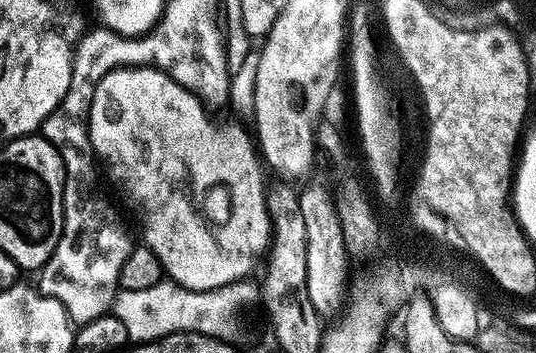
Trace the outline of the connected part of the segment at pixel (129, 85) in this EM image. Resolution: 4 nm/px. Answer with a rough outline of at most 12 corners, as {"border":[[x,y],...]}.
{"border":[[118,67],[89,146],[172,282],[248,280],[270,242],[250,132]]}

